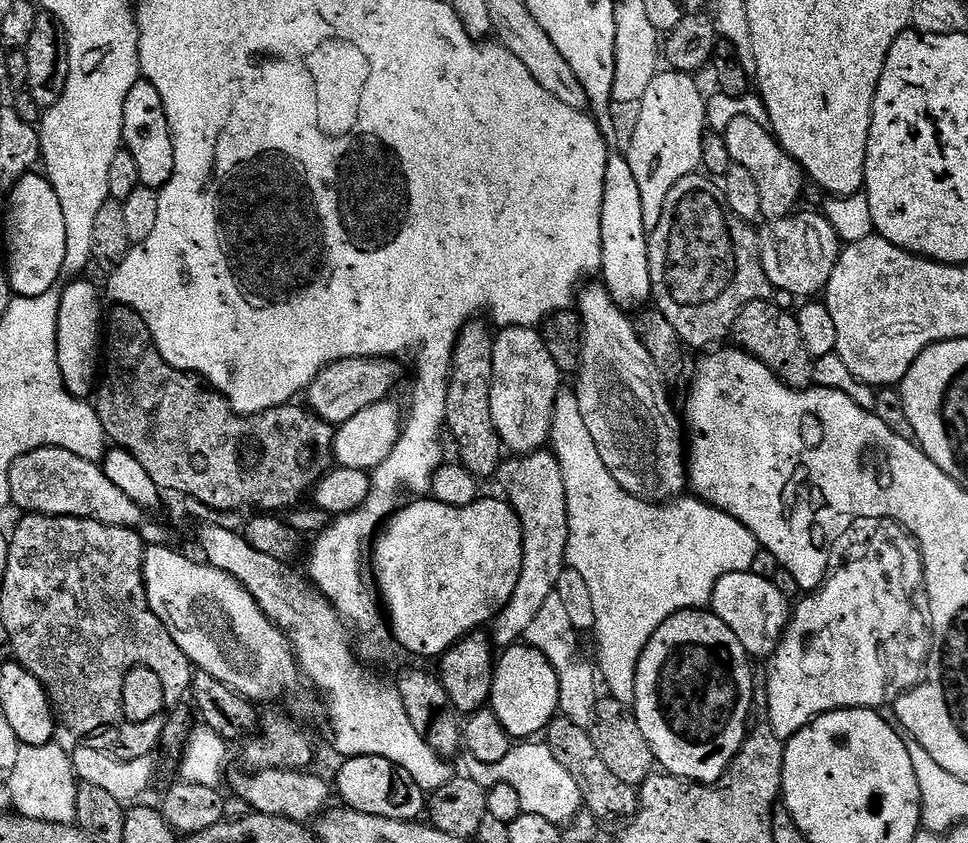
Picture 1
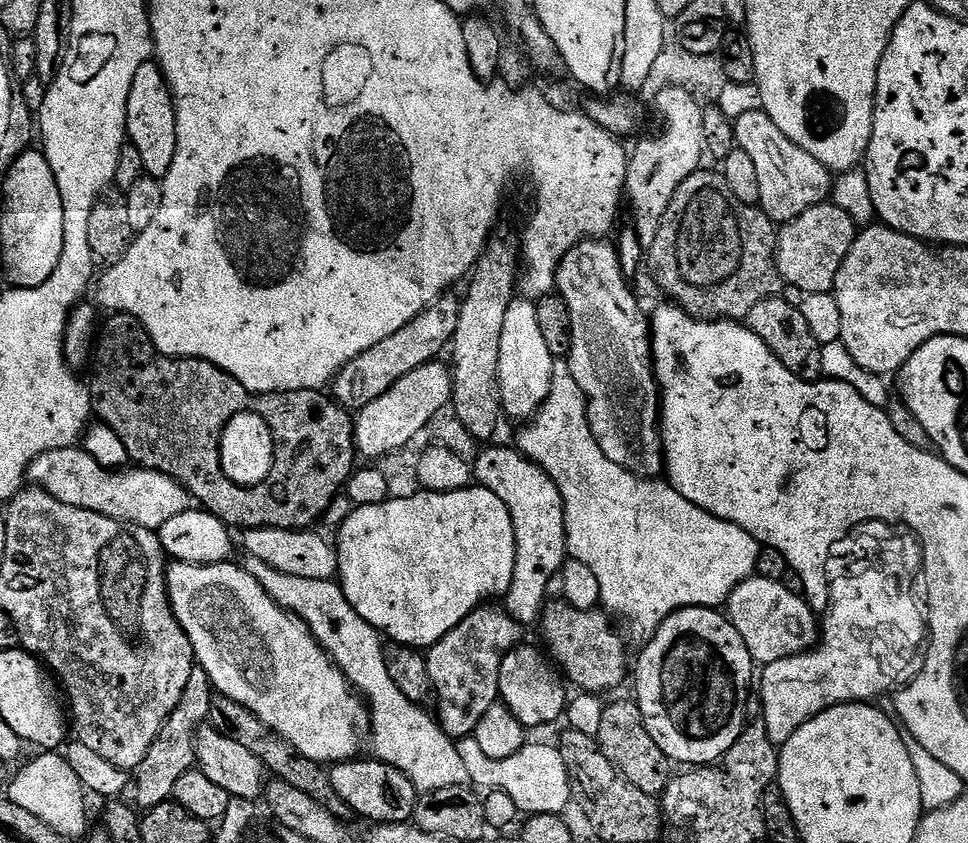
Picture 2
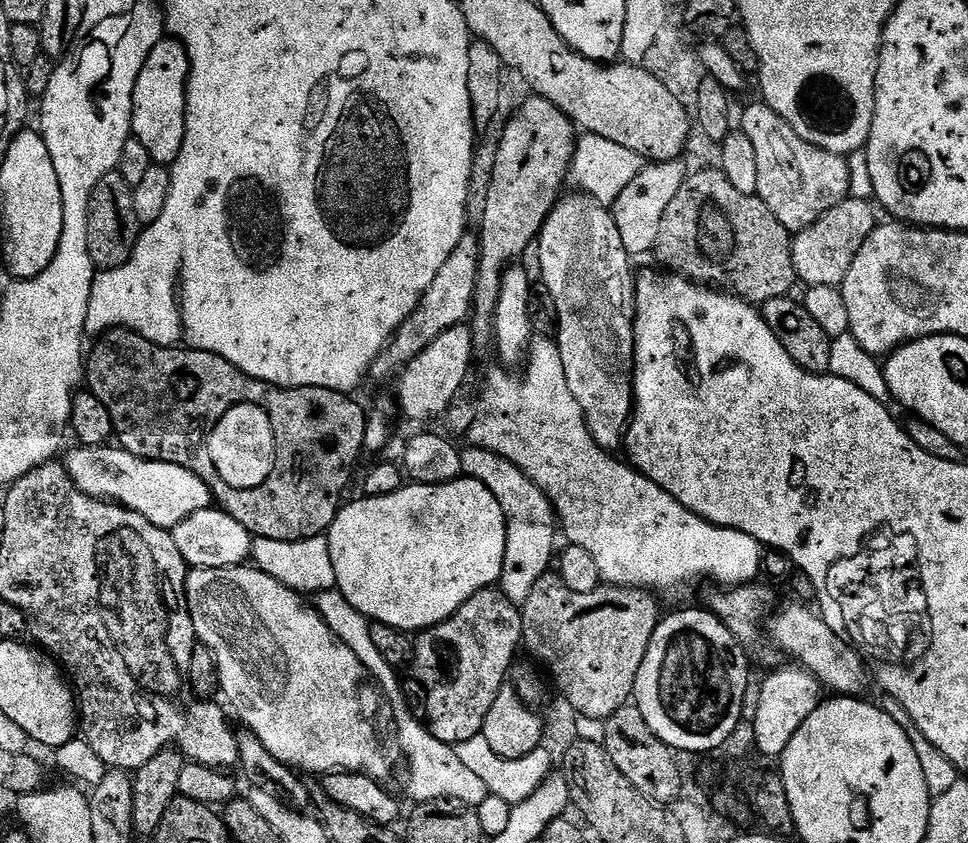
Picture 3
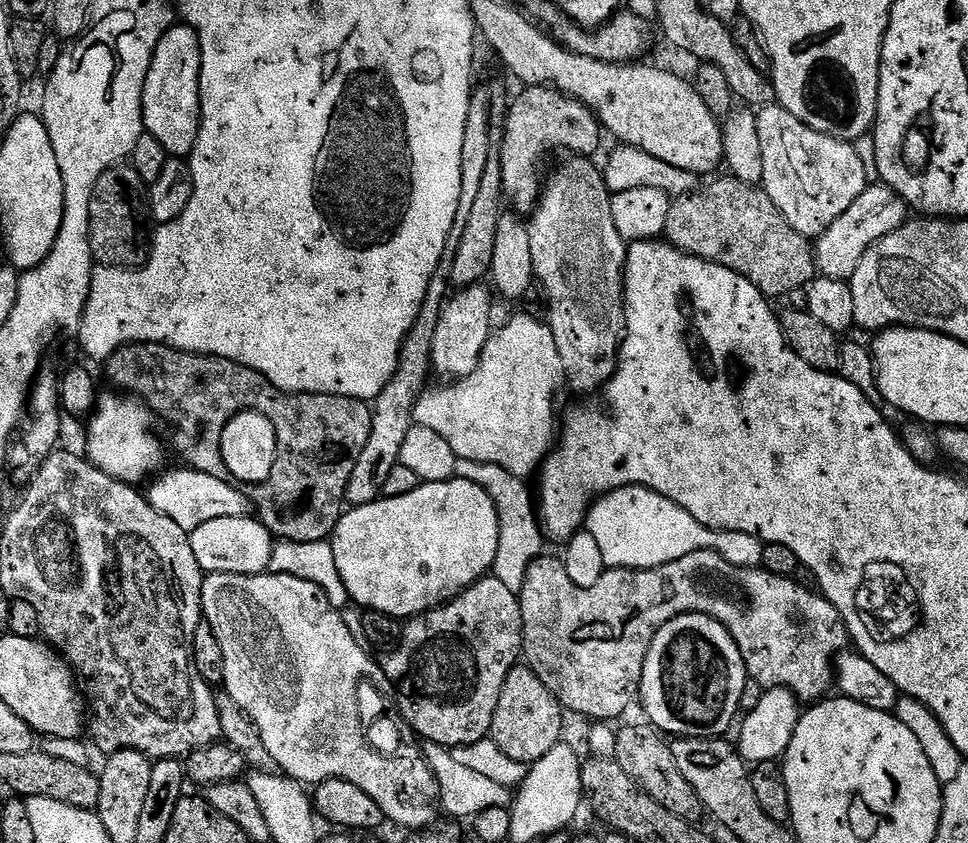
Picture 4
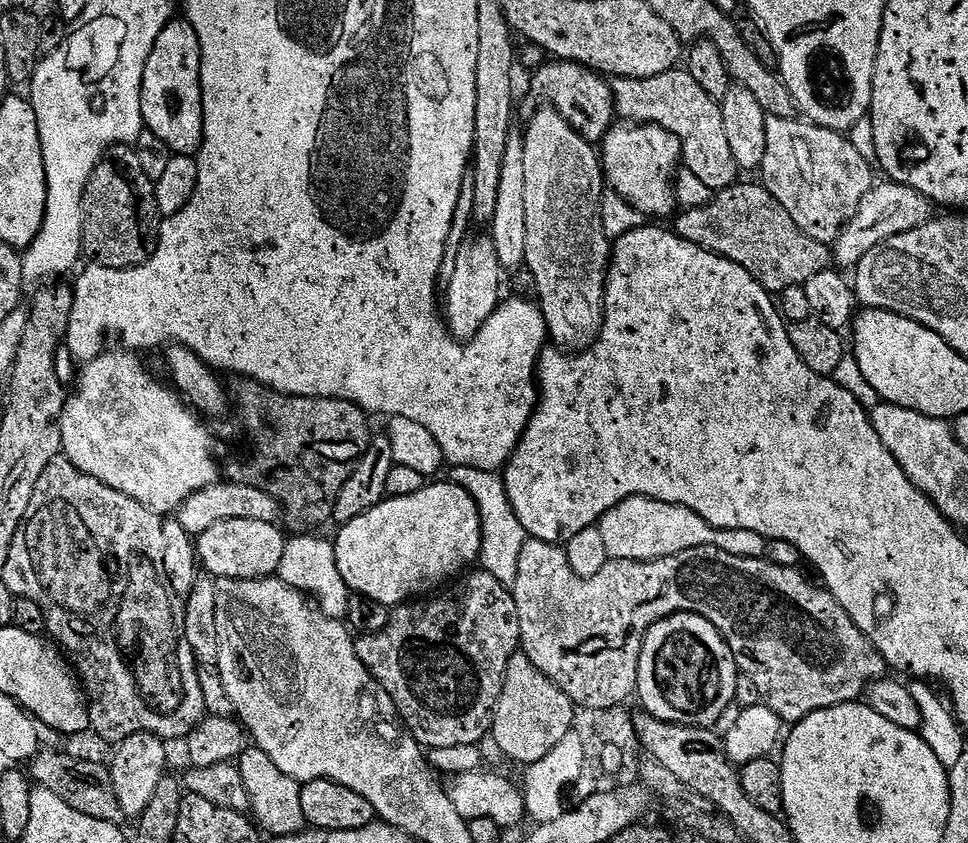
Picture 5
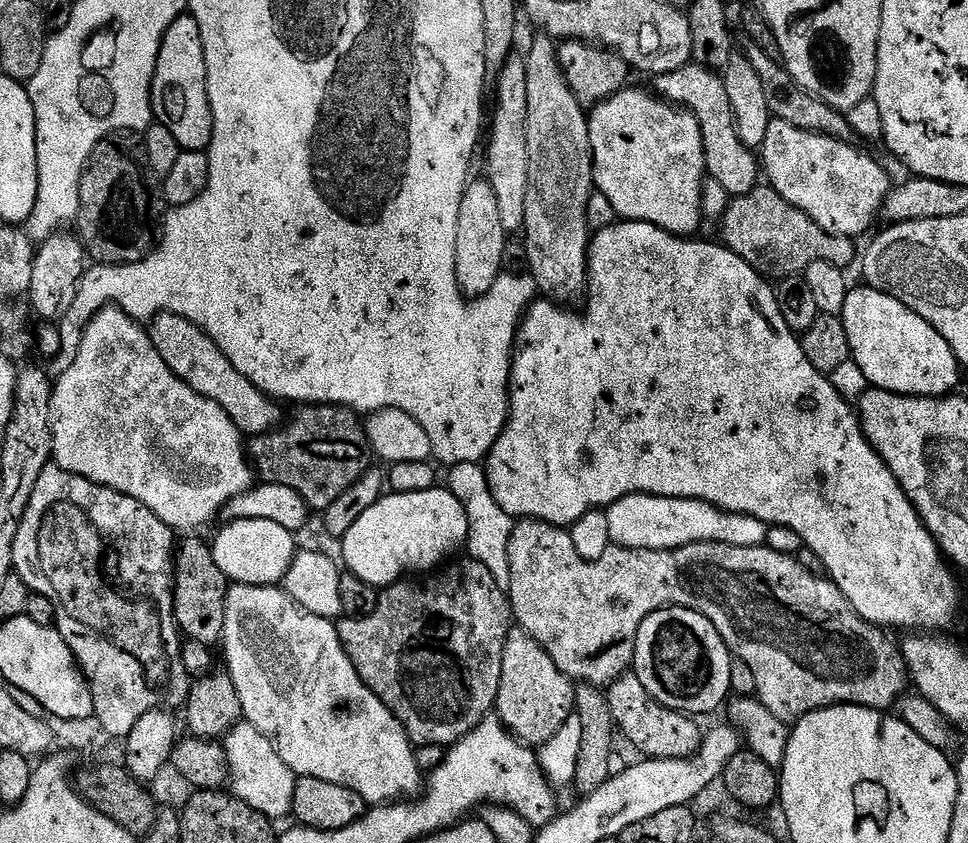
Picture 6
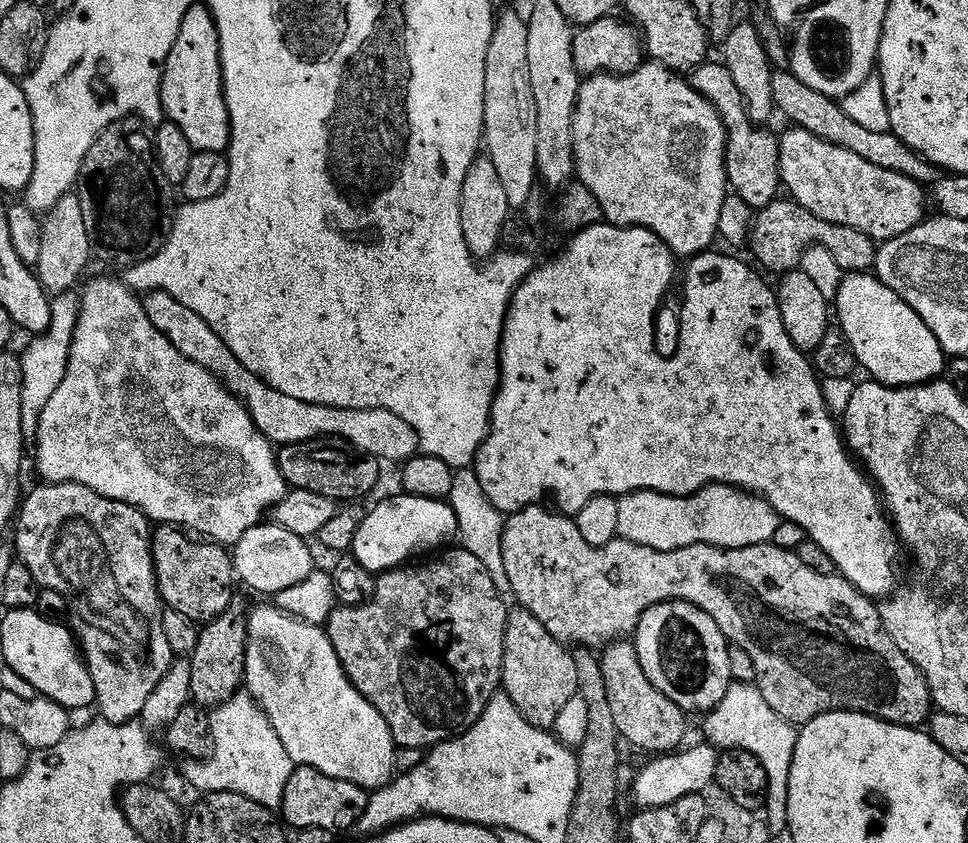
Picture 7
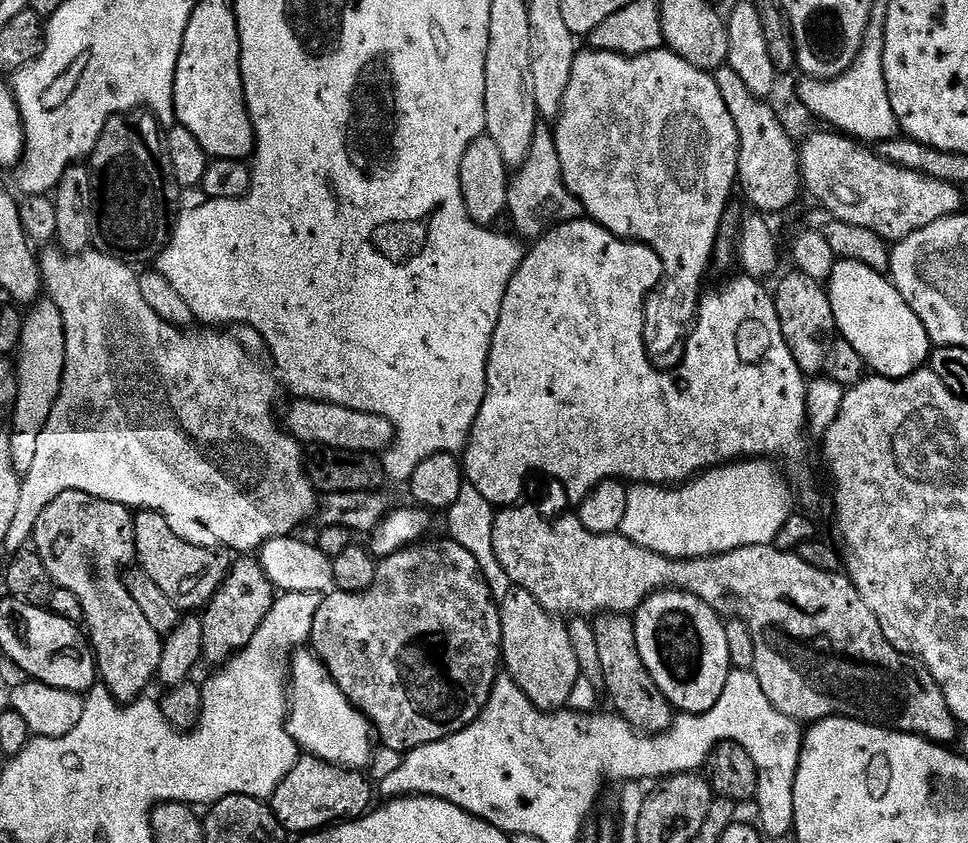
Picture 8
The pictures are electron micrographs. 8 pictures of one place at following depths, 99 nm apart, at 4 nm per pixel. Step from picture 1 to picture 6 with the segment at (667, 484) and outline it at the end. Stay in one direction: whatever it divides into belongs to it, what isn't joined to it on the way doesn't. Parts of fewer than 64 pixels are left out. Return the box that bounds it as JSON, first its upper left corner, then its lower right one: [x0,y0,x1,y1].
[522,34,596,302]

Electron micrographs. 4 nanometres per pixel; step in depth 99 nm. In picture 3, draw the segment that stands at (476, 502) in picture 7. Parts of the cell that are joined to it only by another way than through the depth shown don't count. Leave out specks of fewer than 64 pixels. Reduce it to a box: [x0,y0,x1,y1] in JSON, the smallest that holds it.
[460,446,558,606]

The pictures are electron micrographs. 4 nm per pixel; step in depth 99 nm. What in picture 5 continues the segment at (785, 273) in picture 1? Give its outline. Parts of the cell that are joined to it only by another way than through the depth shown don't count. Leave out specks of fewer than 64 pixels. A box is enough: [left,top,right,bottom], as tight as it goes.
[834,182,934,270]

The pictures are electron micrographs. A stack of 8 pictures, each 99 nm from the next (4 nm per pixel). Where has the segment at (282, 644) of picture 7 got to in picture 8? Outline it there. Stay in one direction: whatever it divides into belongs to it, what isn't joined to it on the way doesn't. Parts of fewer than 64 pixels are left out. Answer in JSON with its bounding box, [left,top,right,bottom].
[286,650,374,770]

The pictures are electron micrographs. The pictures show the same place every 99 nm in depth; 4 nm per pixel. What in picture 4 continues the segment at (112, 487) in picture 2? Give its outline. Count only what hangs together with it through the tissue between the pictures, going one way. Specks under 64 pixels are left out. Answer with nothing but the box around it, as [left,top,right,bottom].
[146,466,253,534]

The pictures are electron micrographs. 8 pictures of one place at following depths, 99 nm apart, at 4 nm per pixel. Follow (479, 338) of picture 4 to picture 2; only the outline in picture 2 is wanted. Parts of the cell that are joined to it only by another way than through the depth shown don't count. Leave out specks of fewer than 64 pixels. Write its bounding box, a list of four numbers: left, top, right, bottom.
[355,362,452,462]

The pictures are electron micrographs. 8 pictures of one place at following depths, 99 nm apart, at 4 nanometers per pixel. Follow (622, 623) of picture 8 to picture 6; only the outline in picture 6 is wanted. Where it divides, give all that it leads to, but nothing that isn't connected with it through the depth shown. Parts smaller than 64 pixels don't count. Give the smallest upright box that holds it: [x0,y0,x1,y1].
[606,670,702,760]

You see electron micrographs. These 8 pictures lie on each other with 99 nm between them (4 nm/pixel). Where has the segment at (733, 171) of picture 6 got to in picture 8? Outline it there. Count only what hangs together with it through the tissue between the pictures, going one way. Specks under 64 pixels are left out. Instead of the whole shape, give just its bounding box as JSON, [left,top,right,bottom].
[714,67,802,214]

